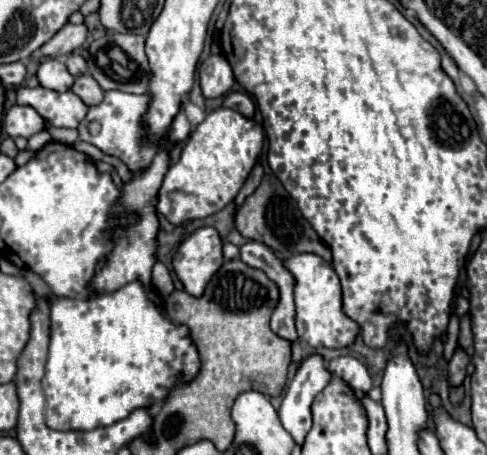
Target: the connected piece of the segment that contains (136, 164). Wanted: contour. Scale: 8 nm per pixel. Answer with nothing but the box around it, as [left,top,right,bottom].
[78,92,156,172]

